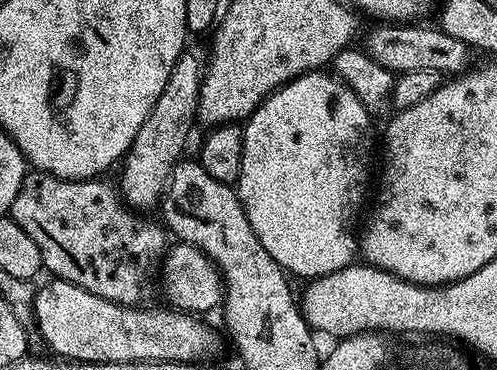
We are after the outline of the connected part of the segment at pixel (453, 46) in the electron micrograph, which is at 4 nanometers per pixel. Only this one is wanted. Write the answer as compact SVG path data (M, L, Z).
M384 23L366 37L364 52L395 75L408 71L436 71L440 75L457 75L471 68L472 50L460 39L452 39L437 24Z

